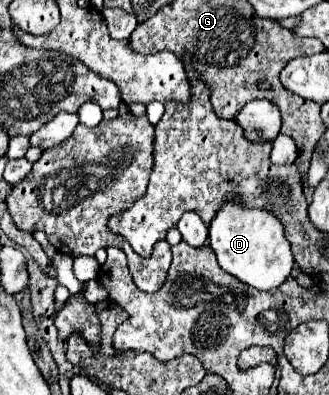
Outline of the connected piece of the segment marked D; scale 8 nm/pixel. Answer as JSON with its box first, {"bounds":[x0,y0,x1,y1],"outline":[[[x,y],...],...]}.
{"bounds":[210,195,294,291],"outline":[[[236,195],[214,215],[210,223],[210,247],[214,249],[218,263],[226,273],[260,291],[270,291],[282,285],[294,267],[294,255],[284,235],[284,225],[274,211],[240,205]]]}

